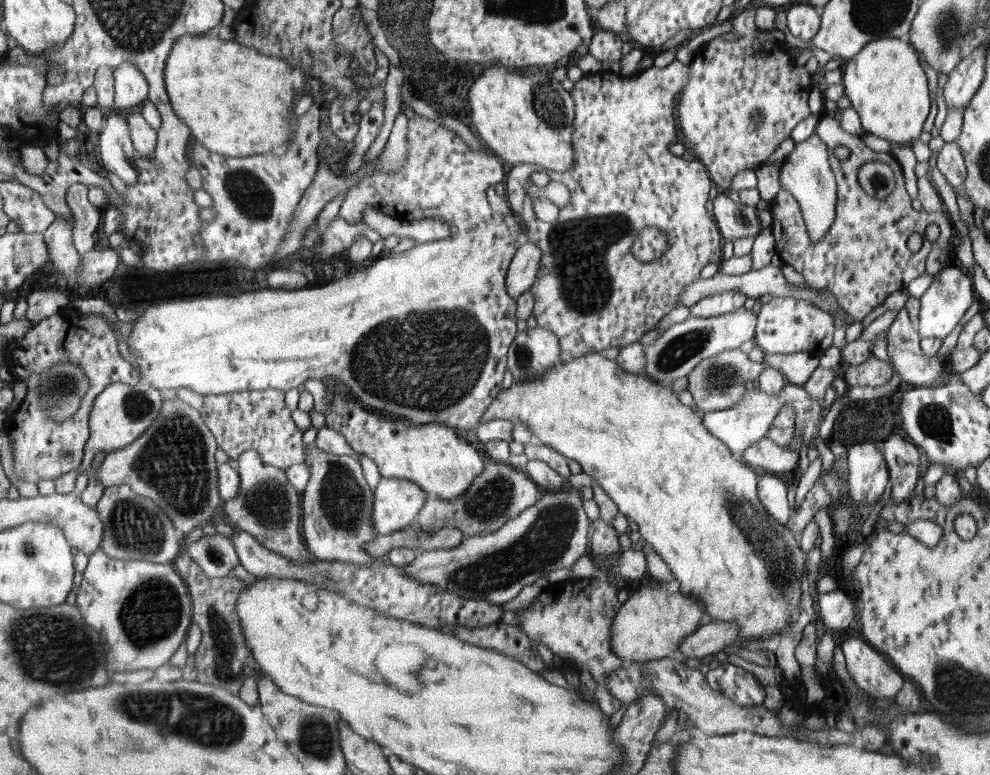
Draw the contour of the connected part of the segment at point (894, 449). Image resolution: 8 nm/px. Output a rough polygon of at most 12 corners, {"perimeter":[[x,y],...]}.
{"perimeter":[[895,434],[883,442],[894,505],[920,478],[920,452]]}

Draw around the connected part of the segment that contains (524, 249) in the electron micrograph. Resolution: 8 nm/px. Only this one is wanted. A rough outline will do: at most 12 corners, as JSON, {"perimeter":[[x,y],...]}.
{"perimeter":[[523,243],[506,274],[510,298],[517,300],[537,278],[541,251]]}

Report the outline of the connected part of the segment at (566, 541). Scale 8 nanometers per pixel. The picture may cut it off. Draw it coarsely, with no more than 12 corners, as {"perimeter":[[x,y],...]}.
{"perimeter":[[578,489],[497,532],[417,552],[406,575],[514,602],[588,548]]}

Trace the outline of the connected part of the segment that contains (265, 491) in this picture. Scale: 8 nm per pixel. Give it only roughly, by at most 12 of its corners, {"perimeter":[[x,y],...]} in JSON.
{"perimeter":[[256,450],[236,459],[224,518],[296,563],[300,492]]}

